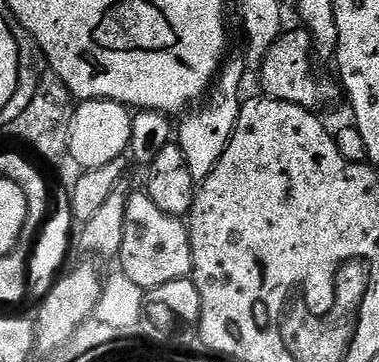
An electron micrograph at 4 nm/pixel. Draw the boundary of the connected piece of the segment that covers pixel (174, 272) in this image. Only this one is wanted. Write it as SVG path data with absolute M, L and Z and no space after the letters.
M129 193L118 263L119 269L145 292L170 284L170 280L189 277L192 253L187 225L181 219L162 212L162 208L150 200L148 193Z

